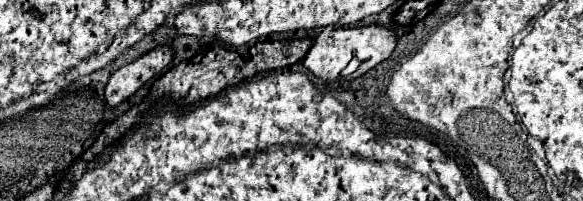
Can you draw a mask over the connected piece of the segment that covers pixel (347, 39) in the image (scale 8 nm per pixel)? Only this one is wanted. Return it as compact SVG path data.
M332 26L325 27L320 36L314 40L312 48L308 50L306 58L302 60L302 64L318 78L326 80L326 82L334 82L340 72L346 68L346 64L352 60L352 56L360 56L362 62L362 74L368 72L370 68L374 68L376 64L380 64L382 60L386 60L392 50L396 46L396 36L394 32L380 28L380 26L363 26L353 28L335 28Z

